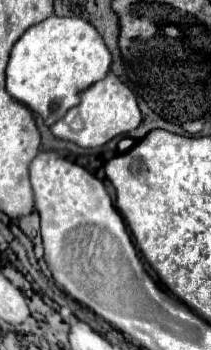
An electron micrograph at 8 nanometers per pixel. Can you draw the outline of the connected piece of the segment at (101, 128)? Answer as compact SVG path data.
M109 71L101 81L97 81L97 85L91 85L89 89L81 91L79 105L69 109L65 117L53 123L51 133L59 139L77 143L79 147L101 147L113 137L133 131L139 123L141 123L141 111L137 107L133 91Z

